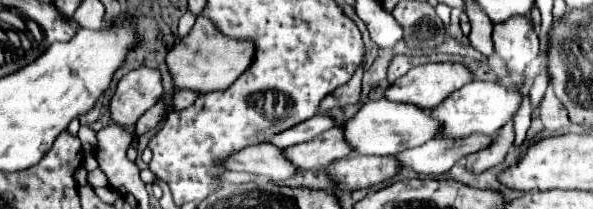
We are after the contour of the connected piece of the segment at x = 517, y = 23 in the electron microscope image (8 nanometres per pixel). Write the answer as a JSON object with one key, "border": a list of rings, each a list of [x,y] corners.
{"border":[[[512,16],[494,24],[494,50],[506,60],[512,84],[522,88],[524,64],[538,56],[538,36],[528,16]]]}

